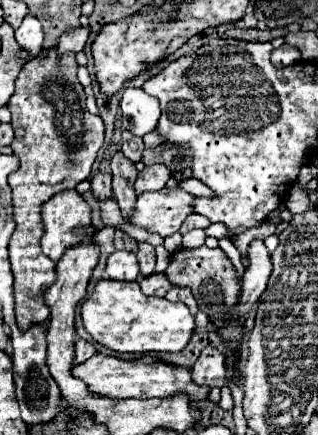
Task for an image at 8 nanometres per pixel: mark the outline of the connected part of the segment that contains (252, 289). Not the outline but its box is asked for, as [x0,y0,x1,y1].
[236,239,272,315]

